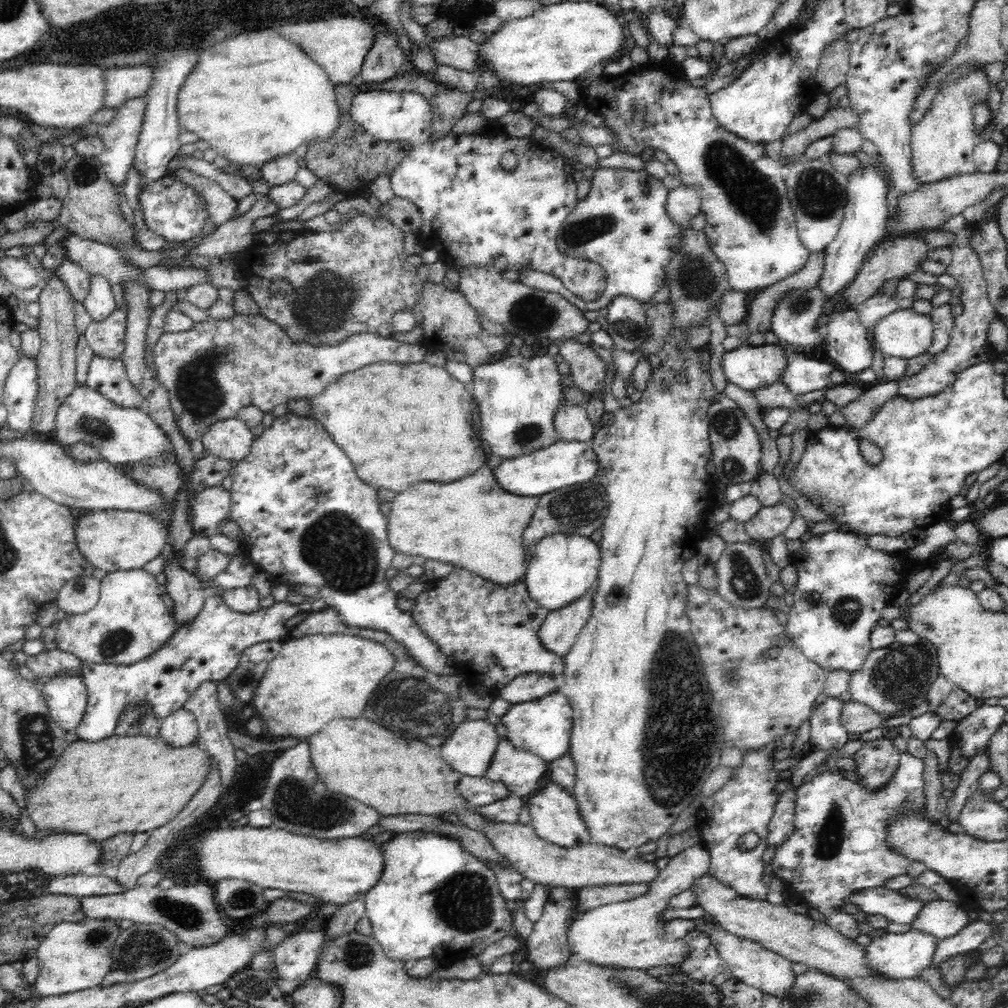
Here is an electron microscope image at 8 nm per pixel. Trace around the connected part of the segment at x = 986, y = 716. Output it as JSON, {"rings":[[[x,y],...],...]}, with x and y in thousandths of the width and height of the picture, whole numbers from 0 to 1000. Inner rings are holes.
{"rings":[[[974,699],[965,701],[961,710],[958,710],[947,722],[948,734],[952,737],[954,749],[962,754],[976,740],[979,740],[983,730],[995,718],[995,711],[999,704],[993,699]]]}

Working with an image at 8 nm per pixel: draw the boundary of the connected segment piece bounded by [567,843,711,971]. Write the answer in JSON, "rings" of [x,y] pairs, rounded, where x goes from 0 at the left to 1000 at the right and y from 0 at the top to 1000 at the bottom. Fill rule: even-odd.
{"rings":[[[697,836],[678,843],[665,852],[661,861],[643,876],[643,885],[633,891],[594,899],[575,905],[565,914],[563,934],[566,944],[577,952],[604,958],[605,960],[625,960],[643,962],[649,958],[671,958],[682,949],[682,938],[678,932],[663,933],[660,930],[661,914],[656,905],[663,900],[663,894],[678,883],[685,882],[688,873],[703,865],[705,851]]]}

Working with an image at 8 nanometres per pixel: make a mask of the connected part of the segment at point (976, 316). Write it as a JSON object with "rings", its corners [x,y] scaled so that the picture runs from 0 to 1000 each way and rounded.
{"rings":[[[959,220],[942,244],[945,253],[942,263],[938,265],[938,271],[946,274],[949,283],[954,285],[952,303],[955,304],[954,312],[946,315],[942,341],[938,343],[938,347],[927,352],[913,369],[890,378],[891,394],[907,397],[933,391],[935,387],[946,379],[949,371],[954,367],[958,367],[958,365],[962,365],[962,363],[971,359],[982,357],[982,348],[985,346],[980,342],[978,330],[981,321],[986,315],[990,314],[990,312],[988,306],[984,303],[984,299],[980,296],[980,281],[975,273],[970,252],[964,247],[965,222]]]}

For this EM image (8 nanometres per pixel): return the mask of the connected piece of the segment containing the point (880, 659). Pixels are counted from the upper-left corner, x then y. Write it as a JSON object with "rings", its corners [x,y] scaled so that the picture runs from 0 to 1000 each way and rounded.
{"rings":[[[903,624],[891,625],[883,641],[865,645],[853,665],[844,668],[841,685],[845,695],[861,699],[875,710],[893,711],[919,694],[923,679],[932,670],[927,639]]]}

